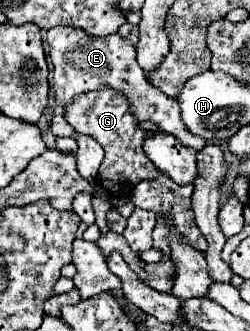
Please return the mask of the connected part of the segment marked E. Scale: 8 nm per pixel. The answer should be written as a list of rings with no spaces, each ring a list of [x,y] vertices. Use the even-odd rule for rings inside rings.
[[[55,27],[55,29],[47,31],[47,43],[49,43],[49,57],[53,61],[53,81],[55,81],[55,97],[57,97],[57,107],[53,113],[51,131],[61,137],[73,137],[79,143],[77,171],[83,179],[87,179],[91,183],[97,179],[97,169],[103,161],[103,147],[91,137],[71,133],[71,129],[63,117],[63,109],[65,109],[67,101],[71,101],[71,97],[85,93],[85,91],[91,91],[91,89],[99,89],[103,85],[109,85],[109,87],[121,91],[129,99],[131,111],[139,117],[139,121],[149,119],[149,121],[157,123],[159,129],[173,135],[181,145],[185,145],[189,149],[201,151],[207,145],[207,141],[203,137],[193,135],[183,125],[179,103],[175,99],[167,97],[165,93],[159,93],[159,89],[155,89],[143,77],[143,69],[139,69],[139,65],[135,61],[135,47],[129,39],[121,37],[119,33],[115,33],[111,37],[87,37],[87,33],[79,33],[79,29]]]

